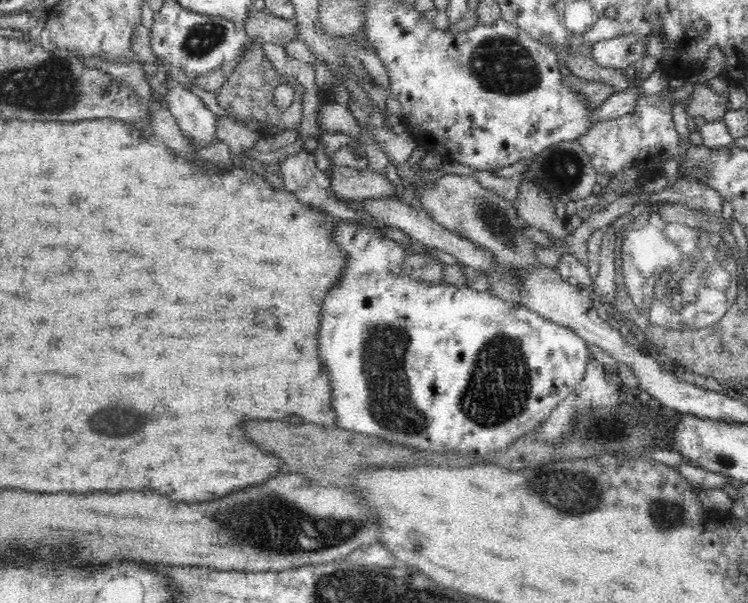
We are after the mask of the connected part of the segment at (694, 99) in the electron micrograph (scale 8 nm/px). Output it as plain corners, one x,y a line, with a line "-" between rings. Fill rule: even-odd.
694,81
694,90
686,101
688,114
704,115
707,121
722,118
730,110
730,98
724,92
715,92
703,81

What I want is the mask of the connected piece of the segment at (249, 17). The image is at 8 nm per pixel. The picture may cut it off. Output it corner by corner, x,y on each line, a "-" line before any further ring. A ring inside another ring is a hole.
252,4
243,18
245,32
249,39
261,43
285,44
297,38
291,19
276,15
268,8
256,8

